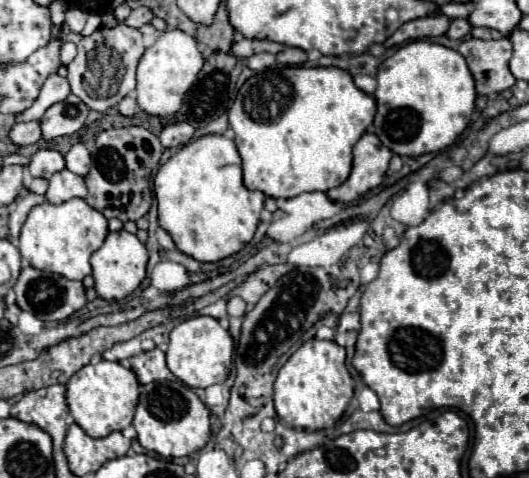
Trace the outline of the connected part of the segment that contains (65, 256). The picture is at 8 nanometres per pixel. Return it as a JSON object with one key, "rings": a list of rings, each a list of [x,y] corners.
{"rings":[[[70,199],[62,205],[42,203],[36,205],[20,233],[20,253],[32,267],[42,271],[54,271],[66,279],[82,281],[86,275],[92,273],[90,255],[102,247],[108,235],[108,221],[106,217],[90,207],[84,199]]]}

